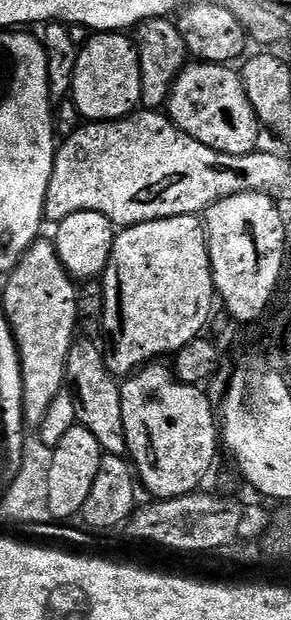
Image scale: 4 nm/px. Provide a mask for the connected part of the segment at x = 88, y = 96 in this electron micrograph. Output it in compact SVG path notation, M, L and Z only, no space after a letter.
M102 32L93 35L88 43L79 49L70 99L76 104L85 121L121 120L123 116L132 115L141 107L141 90L136 45L127 35Z

